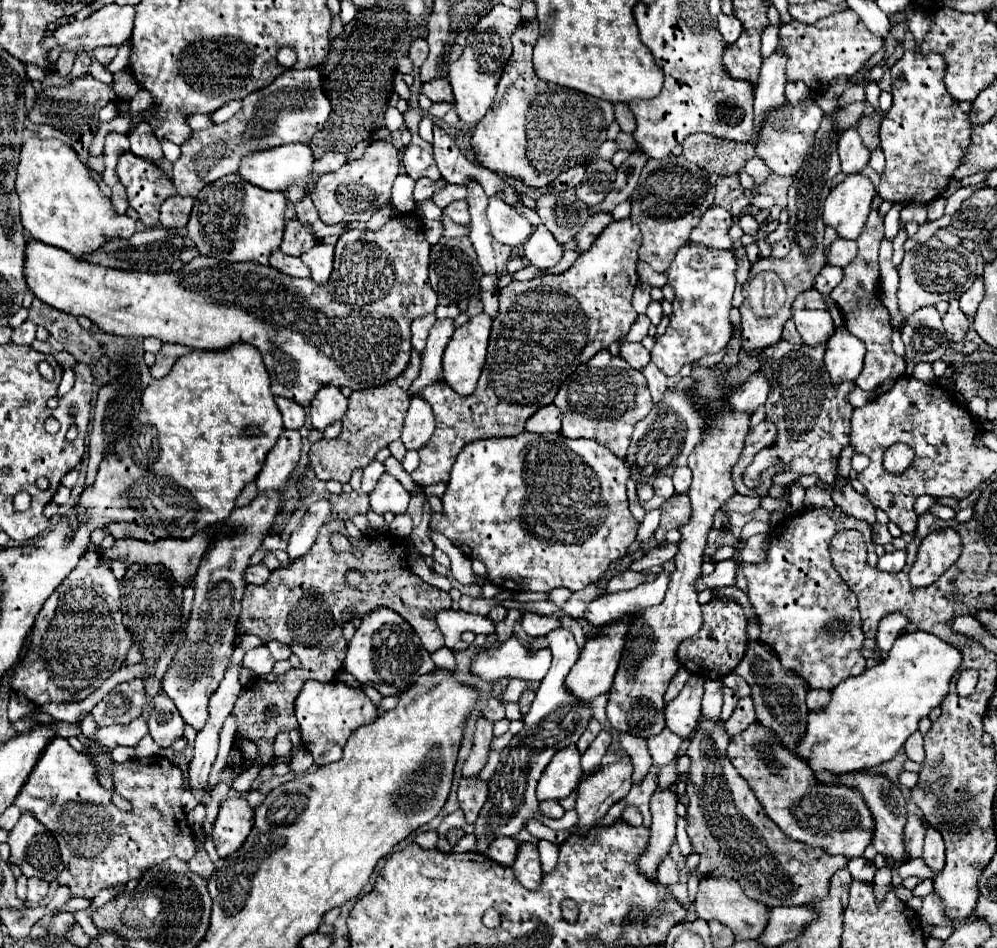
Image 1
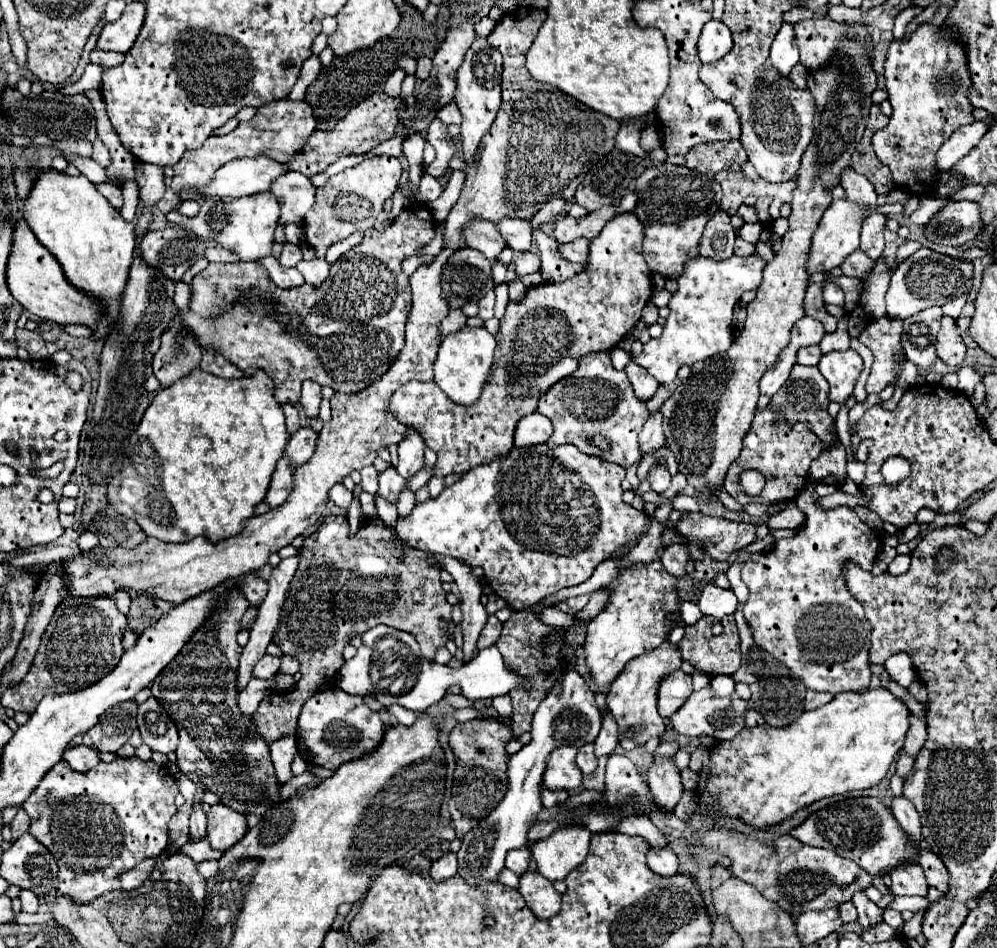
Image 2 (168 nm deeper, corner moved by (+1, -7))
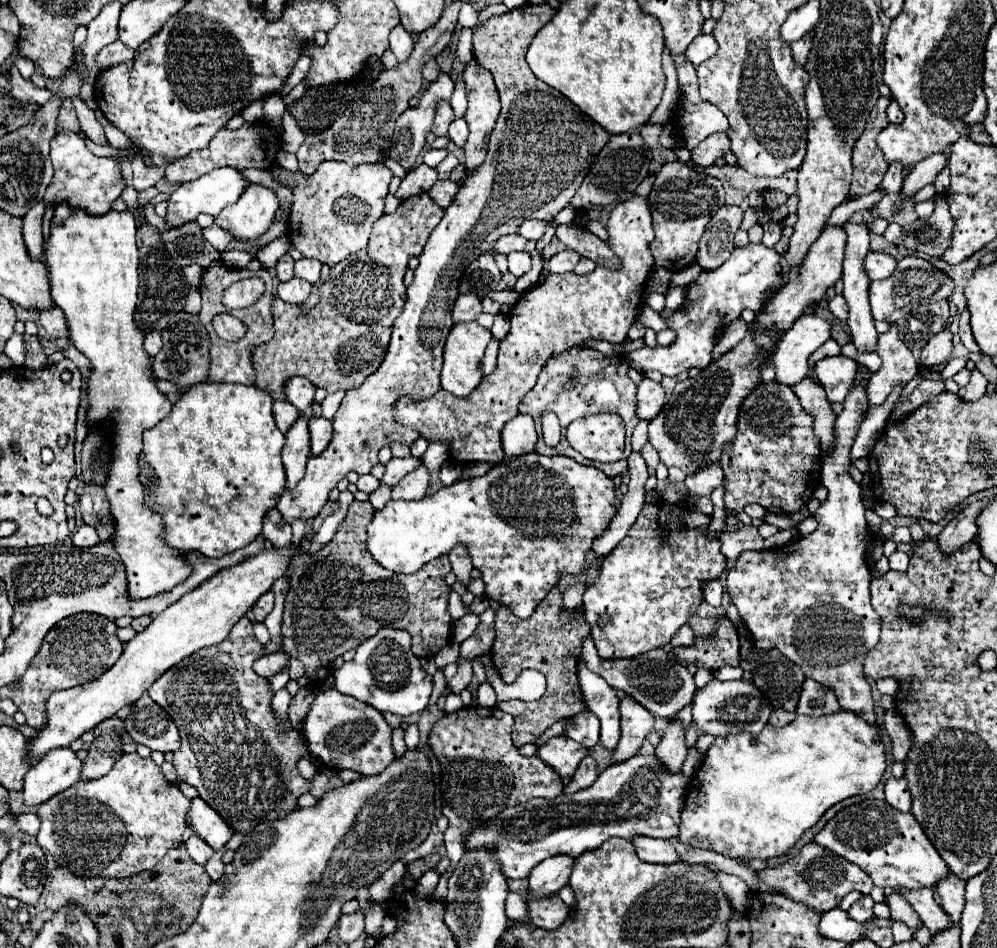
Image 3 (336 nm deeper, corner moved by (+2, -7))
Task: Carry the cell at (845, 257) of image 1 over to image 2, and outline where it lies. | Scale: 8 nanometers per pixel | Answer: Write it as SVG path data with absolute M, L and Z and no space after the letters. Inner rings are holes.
M861 249L853 251L853 253L845 259L845 263L841 265L843 275L847 275L847 277L857 277L857 279L861 279L861 281L865 281L865 279L869 277L869 273L873 271L873 267L875 267L875 261L873 261L869 255L865 255Z

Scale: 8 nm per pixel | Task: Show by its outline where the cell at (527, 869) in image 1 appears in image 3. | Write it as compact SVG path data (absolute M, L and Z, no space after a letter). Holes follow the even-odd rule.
M548 895L548 897L526 897L526 905L530 911L530 919L536 927L542 929L556 929L570 913L570 907L558 897L558 895Z

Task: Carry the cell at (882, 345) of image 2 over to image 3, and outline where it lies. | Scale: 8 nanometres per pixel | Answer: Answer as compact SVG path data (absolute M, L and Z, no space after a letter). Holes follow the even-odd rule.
M891 325L886 333L878 335L876 353L882 365L872 373L868 381L868 403L880 405L890 395L898 383L910 381L918 372L918 364L912 351L900 341L896 325Z

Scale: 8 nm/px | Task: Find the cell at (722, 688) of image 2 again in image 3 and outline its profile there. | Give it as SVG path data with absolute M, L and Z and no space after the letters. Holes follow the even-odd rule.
M724 667L720 671L714 671L714 677L720 681L734 681L742 677L742 669L740 667Z

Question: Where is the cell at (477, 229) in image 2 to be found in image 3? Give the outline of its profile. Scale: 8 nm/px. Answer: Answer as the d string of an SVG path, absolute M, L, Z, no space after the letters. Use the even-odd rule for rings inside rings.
M514 233L514 235L504 235L504 237L500 237L500 239L494 243L490 255L496 255L496 253L508 255L508 253L512 253L512 251L522 251L524 245L526 245L526 239L524 239L524 237L516 235L516 233Z

